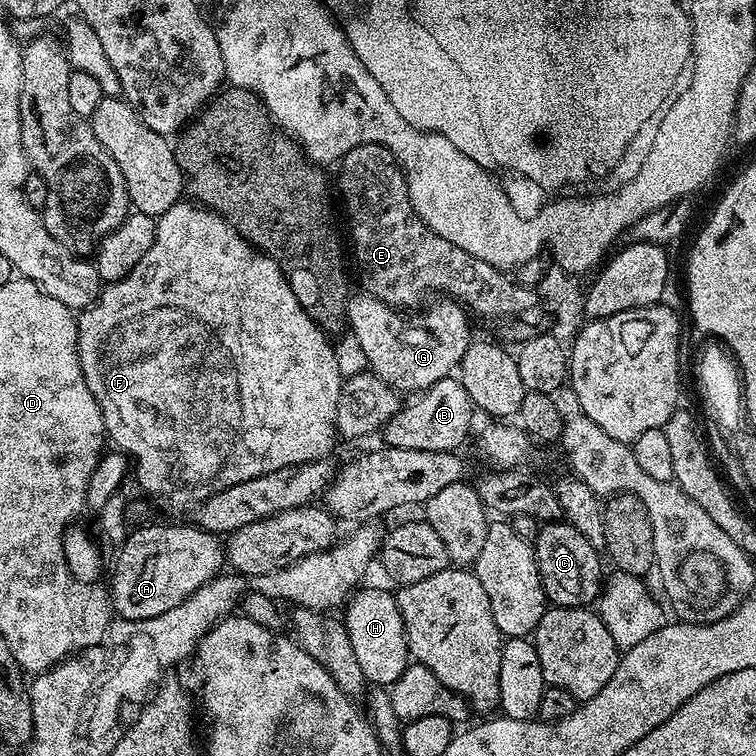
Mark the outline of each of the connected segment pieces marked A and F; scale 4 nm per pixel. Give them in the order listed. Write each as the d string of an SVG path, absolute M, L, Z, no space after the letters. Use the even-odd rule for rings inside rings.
M188 522L152 523L145 523L137 527L140 528L137 532L130 533L116 556L110 604L115 615L122 620L154 618L158 614L166 614L166 610L174 610L174 606L186 602L186 598L190 598L190 594L203 584L221 575L226 564L225 545L213 532L203 532Z
M181 202L170 206L166 214L159 216L156 220L154 246L142 254L142 262L138 262L130 274L101 287L99 296L91 306L79 313L76 329L82 374L90 394L94 394L100 407L107 439L111 443L113 440L116 443L113 445L128 457L134 476L136 472L136 480L145 492L141 493L149 501L157 500L164 508L188 510L218 494L218 490L238 486L238 482L250 482L250 478L333 455L332 447L338 444L336 407L342 383L333 341L299 304L278 262L252 247L246 238L238 234L233 224L208 208L195 202Z

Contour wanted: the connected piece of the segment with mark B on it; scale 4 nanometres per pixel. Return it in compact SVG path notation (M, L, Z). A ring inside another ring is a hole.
M449 378L428 385L428 389L415 397L413 404L405 403L384 423L383 443L389 448L402 450L434 450L456 452L459 444L472 428L474 405L459 379Z

